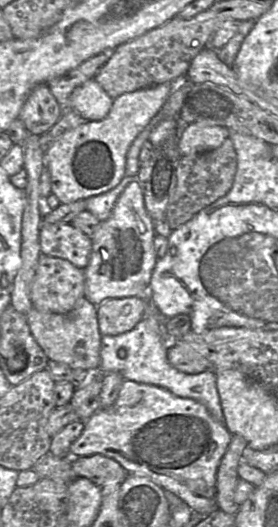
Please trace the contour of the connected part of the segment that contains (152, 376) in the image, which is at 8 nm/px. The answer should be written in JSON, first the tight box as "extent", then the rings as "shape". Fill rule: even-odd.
{"extent":[98,317,225,423],"shape":[[[144,317],[128,332],[119,335],[103,335],[101,337],[100,366],[98,371],[101,374],[116,372],[123,379],[156,385],[176,396],[194,399],[204,405],[216,421],[225,423],[215,372],[206,370],[197,374],[187,374],[177,370],[168,362],[168,348],[169,344],[159,330],[157,321]]]}

